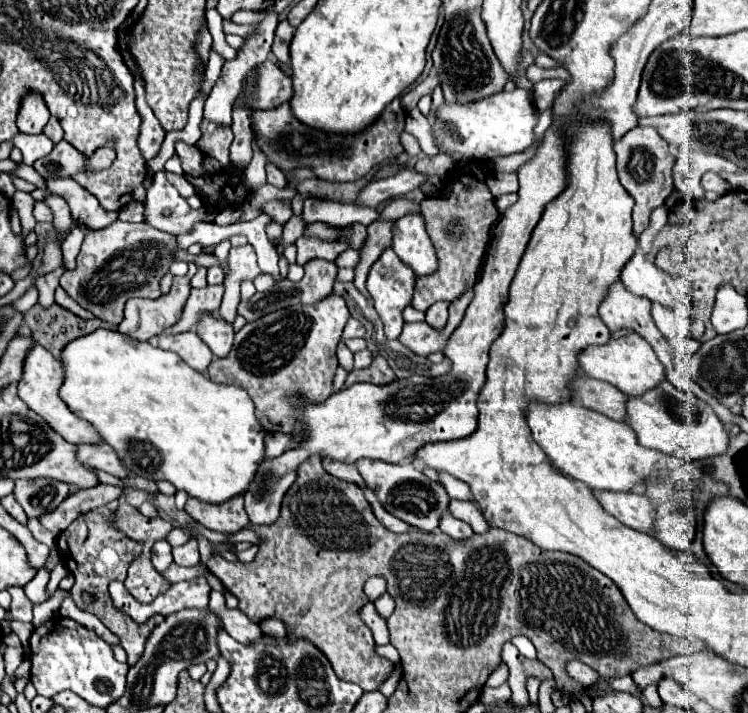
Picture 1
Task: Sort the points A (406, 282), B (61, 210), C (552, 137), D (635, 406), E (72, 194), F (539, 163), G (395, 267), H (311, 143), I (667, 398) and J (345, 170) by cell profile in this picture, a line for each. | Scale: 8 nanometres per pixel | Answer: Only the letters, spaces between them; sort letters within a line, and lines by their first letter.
A G
B
C F
D I
E
H J

